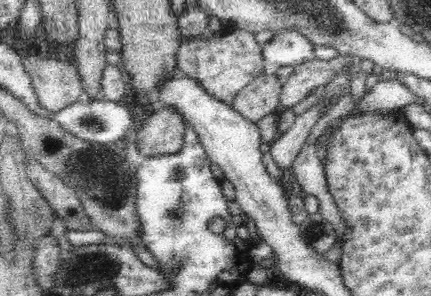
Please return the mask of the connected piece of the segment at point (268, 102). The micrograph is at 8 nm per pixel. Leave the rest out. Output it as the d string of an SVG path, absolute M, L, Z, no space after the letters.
M263 72L235 96L230 106L239 111L245 119L257 123L265 115L277 111L282 85L283 82L275 74L266 75Z

